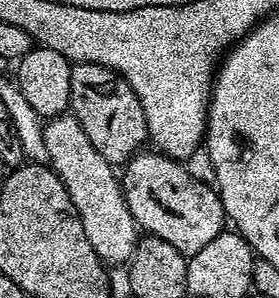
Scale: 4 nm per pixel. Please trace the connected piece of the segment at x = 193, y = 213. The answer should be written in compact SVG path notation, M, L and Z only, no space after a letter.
M139 152L125 163L126 175L123 173L120 178L135 222L147 235L172 244L185 256L200 252L200 248L223 233L228 222L217 189L209 181L193 178L182 167L185 165L181 161L168 158L161 152L146 153Z

